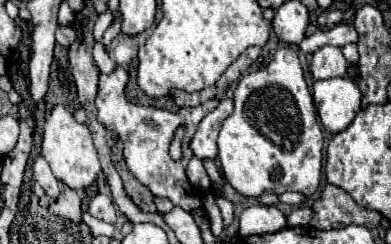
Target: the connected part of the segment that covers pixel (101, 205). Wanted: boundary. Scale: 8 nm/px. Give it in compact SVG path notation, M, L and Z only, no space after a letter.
M97 194L91 202L89 202L89 214L99 218L99 220L105 220L109 224L115 224L117 222L117 214L115 214L115 204L109 196L105 194Z

